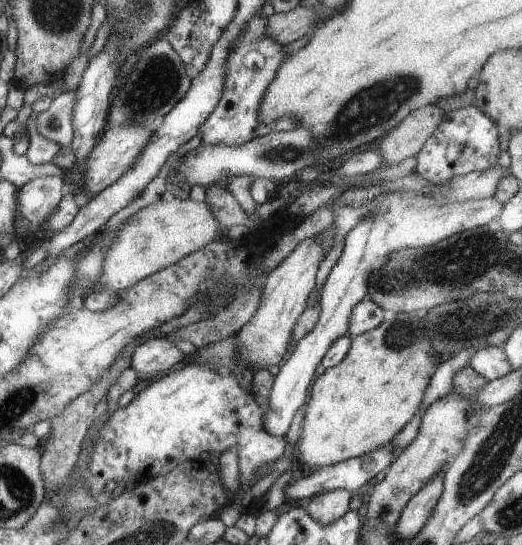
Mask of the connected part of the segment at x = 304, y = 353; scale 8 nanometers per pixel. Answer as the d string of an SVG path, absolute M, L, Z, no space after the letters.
M388 191L374 198L373 207L344 236L341 254L325 278L318 304L320 311L313 328L291 344L290 355L274 376L269 391L268 409L263 411L260 429L271 436L284 436L295 410L308 398L315 366L323 358L331 343L348 332L348 318L353 306L366 294L368 280L373 271L379 270L389 256L405 248L429 246L445 236L489 222L501 210L500 202L493 196L486 199L469 199L438 203L427 195L413 191Z

